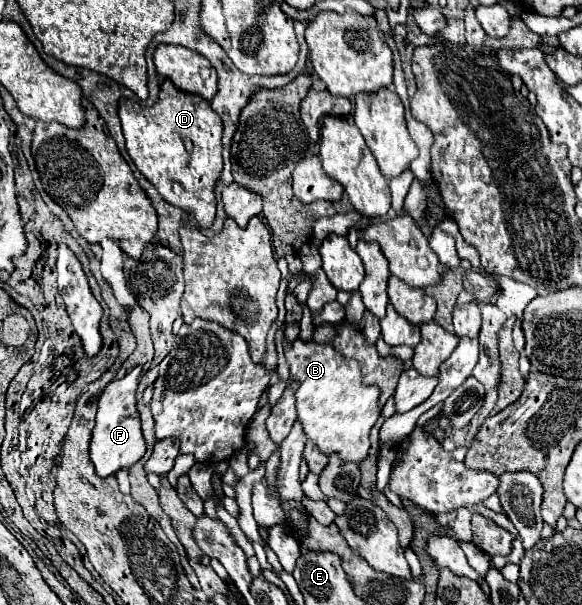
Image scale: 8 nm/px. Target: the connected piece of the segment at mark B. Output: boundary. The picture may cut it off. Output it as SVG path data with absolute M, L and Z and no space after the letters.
M283 338L283 354L291 370L293 384L297 382L295 398L297 398L297 414L299 422L303 424L303 432L307 440L313 440L323 454L339 452L343 462L359 462L369 452L369 432L377 418L381 416L381 408L377 404L379 400L379 388L363 384L359 362L353 358L345 358L341 352L333 348L333 344L317 344L317 342L303 342L301 338L289 342Z

